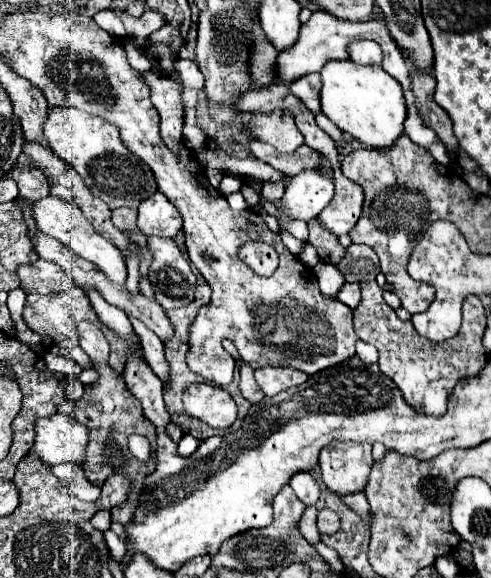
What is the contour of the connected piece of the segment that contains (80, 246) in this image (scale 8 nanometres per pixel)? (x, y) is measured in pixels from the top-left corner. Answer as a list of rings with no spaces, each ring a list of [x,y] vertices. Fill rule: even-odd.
[[[45,196],[37,202],[33,202],[31,206],[33,210],[33,220],[35,220],[35,226],[41,234],[45,236],[51,236],[59,242],[63,242],[67,248],[71,248],[73,252],[77,252],[81,258],[85,260],[91,260],[93,264],[97,264],[105,276],[115,282],[115,284],[125,284],[125,278],[127,278],[127,268],[125,268],[125,260],[121,256],[121,252],[117,252],[117,248],[113,244],[109,244],[109,240],[105,240],[101,234],[97,234],[89,220],[85,220],[81,208],[75,204],[75,202],[67,202],[63,198],[57,198],[57,196]]]

